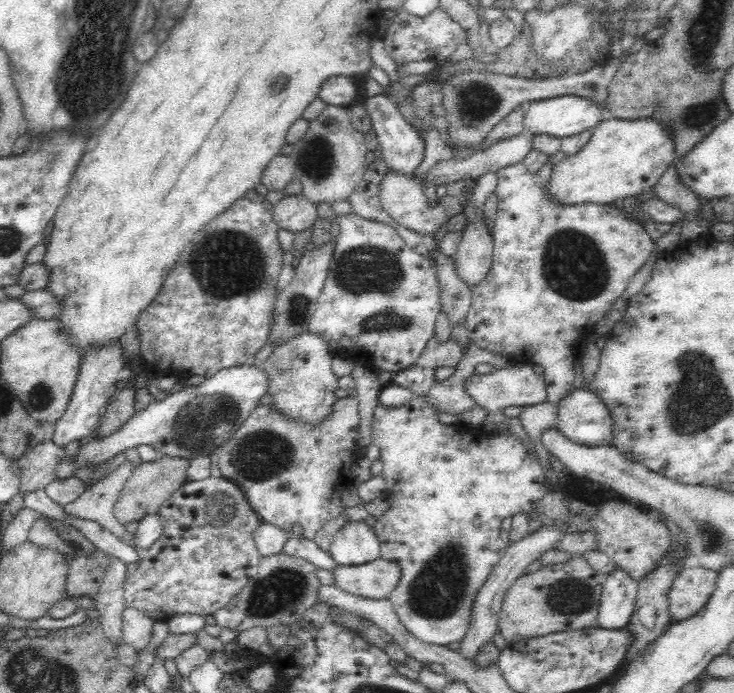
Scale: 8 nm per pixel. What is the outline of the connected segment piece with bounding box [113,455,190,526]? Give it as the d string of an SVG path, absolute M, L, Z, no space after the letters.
M159 456L150 462L141 461L131 471L130 478L123 484L118 500L113 504L114 518L126 526L130 522L139 521L143 516L158 513L162 504L187 481L186 469L190 458L174 458Z

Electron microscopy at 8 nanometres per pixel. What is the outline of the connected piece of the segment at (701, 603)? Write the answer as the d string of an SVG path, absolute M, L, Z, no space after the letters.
M702 565L680 568L668 596L673 622L689 619L705 606L714 590L717 576L718 571Z

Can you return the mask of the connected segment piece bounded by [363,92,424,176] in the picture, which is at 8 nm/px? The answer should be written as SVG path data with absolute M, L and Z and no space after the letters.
M386 92L374 96L367 95L364 98L363 107L370 117L373 132L379 140L379 147L387 166L402 172L402 175L412 176L424 158L424 139L418 136L418 133L403 119L395 101L386 95Z

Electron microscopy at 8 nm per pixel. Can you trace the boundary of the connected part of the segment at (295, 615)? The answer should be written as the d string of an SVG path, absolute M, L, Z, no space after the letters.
M287 554L262 556L259 571L248 580L248 584L232 600L226 608L219 608L214 614L218 628L228 628L236 632L252 630L252 628L272 628L272 626L290 626L304 616L305 611L316 606L317 588L320 586L315 575L316 565L309 560Z

